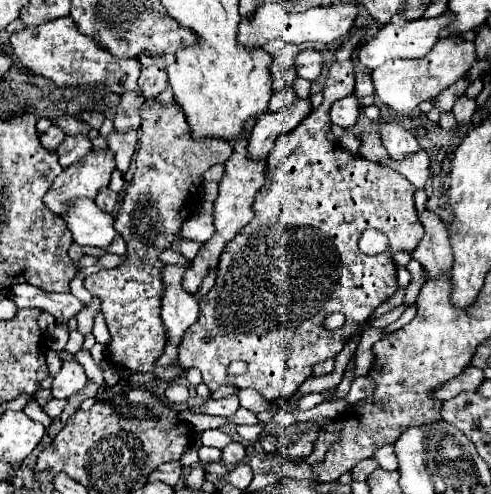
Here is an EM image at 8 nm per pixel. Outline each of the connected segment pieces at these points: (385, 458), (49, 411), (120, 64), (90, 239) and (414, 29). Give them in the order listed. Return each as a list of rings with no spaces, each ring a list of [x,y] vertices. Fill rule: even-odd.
[[[385,446],[375,452],[375,462],[385,470],[397,470],[397,456],[393,452],[393,446]]]
[[[49,400],[45,406],[41,406],[41,410],[49,416],[49,418],[57,418],[61,412],[63,412],[63,408],[67,406],[67,400]]]
[[[57,18],[53,22],[25,28],[17,34],[11,34],[11,46],[15,56],[21,60],[25,68],[33,74],[51,80],[59,88],[67,86],[101,86],[109,88],[115,94],[139,92],[139,60],[137,58],[115,58],[105,48],[101,48],[95,40],[81,34],[71,18]]]
[[[89,198],[71,200],[67,212],[63,212],[61,218],[71,230],[73,240],[81,246],[105,248],[115,238],[113,216],[107,212],[101,212],[97,204]]]
[[[445,12],[437,18],[421,18],[421,20],[405,20],[403,14],[395,14],[389,24],[385,24],[377,36],[373,36],[369,42],[363,44],[359,52],[359,62],[367,68],[377,68],[387,60],[393,58],[423,58],[431,52],[431,48],[437,44],[439,34],[453,22],[453,12]]]

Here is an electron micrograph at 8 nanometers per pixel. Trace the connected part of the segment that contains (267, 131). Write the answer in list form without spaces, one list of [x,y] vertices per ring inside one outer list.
[[[297,98],[293,104],[285,106],[279,112],[265,112],[259,116],[251,138],[249,138],[249,154],[255,160],[267,160],[269,152],[273,150],[273,144],[277,142],[277,136],[291,132],[301,120],[305,120],[311,114],[311,100]]]

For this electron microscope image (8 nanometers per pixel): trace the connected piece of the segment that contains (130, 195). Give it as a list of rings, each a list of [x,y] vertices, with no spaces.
[[[147,98],[139,114],[141,136],[135,152],[135,176],[115,216],[115,232],[127,242],[125,260],[117,268],[103,268],[87,276],[83,286],[91,296],[101,300],[101,312],[111,334],[105,346],[107,360],[129,372],[153,374],[159,382],[173,382],[181,378],[181,366],[161,368],[155,362],[167,346],[167,332],[161,320],[161,270],[165,264],[159,260],[159,254],[183,240],[181,226],[199,202],[203,172],[213,164],[223,164],[231,156],[231,142],[219,138],[193,140],[187,118],[175,102],[159,104],[157,98]]]

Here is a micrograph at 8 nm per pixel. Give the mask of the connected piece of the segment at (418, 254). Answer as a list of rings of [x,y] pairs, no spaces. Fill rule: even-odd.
[[[429,210],[419,214],[419,222],[425,228],[425,236],[421,238],[417,250],[413,252],[413,258],[419,264],[423,264],[423,268],[431,274],[431,278],[435,278],[437,274],[451,270],[453,266],[449,232],[445,230],[445,224],[441,224],[439,216]]]

